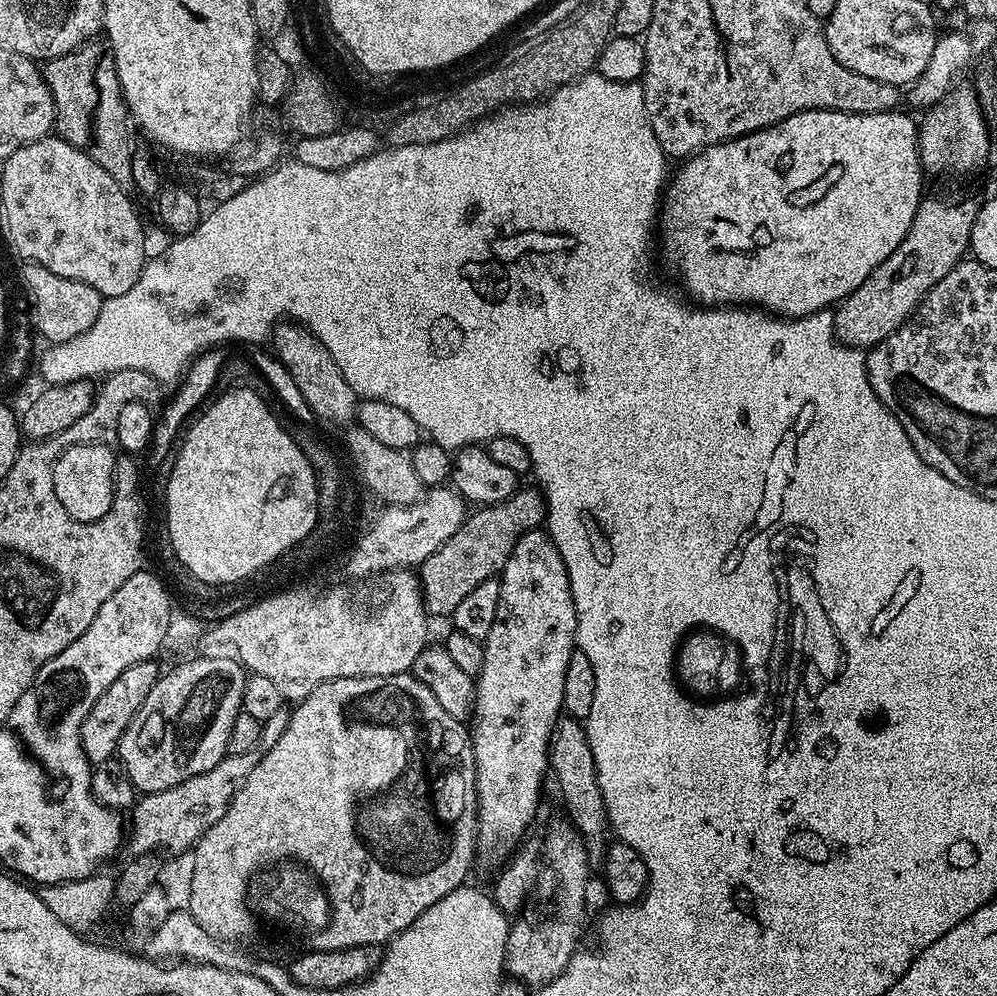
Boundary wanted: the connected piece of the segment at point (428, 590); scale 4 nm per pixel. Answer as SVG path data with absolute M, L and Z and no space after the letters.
M521 487L510 498L500 503L483 505L473 511L476 512L473 515L472 513L467 515L455 534L423 561L419 567L418 578L421 582L425 608L431 615L451 615L454 608L458 606L459 602L462 602L467 594L470 594L470 591L474 590L475 586L482 581L497 577L503 571L518 538L526 532L537 529L545 521L546 505L543 493L535 487L532 488Z

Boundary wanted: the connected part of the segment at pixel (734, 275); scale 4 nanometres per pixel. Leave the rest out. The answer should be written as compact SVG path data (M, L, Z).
M830 110L799 112L769 128L693 152L681 164L684 165L677 172L675 169L671 173L664 190L658 213L658 240L664 243L669 262L680 271L680 280L689 292L687 295L700 306L759 306L777 318L809 316L831 309L858 290L858 286L870 278L872 271L882 266L894 250L898 250L925 195L926 173L920 164L918 124L904 110L882 114L850 114Z

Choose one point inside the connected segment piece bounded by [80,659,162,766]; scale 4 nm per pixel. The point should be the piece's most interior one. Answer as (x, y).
(101, 731)

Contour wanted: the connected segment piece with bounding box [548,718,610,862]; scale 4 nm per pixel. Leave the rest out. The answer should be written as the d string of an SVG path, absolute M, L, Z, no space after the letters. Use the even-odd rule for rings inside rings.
M561 718L552 733L552 743L548 745L548 763L551 775L556 775L560 796L564 799L567 819L584 839L589 861L603 861L610 843L610 825L602 790L598 790L598 774L594 766L594 754L590 754L590 742L585 725L579 720Z

